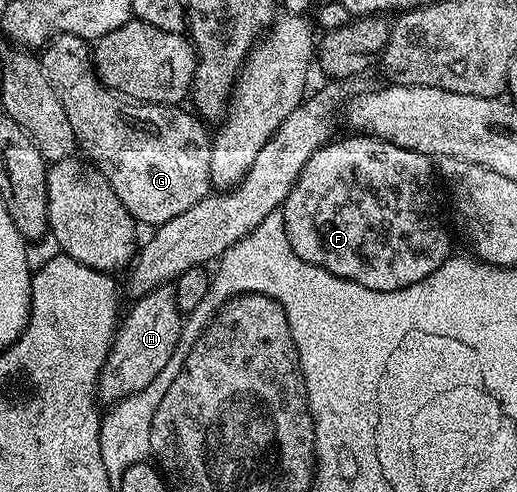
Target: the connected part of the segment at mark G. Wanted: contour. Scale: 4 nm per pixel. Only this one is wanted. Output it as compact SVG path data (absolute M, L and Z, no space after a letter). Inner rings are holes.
M57 34L49 38L38 57L46 80L50 80L50 88L54 88L58 100L62 100L66 120L70 120L70 128L74 128L77 147L81 151L84 149L83 157L90 160L102 172L102 176L106 176L110 188L114 188L118 200L122 200L137 223L144 225L145 222L148 228L166 224L166 220L174 220L174 216L186 212L186 208L194 208L198 200L210 193L212 139L209 131L204 131L205 123L199 117L191 113L157 112L125 100L116 91L108 89L96 76L89 43L73 34Z

